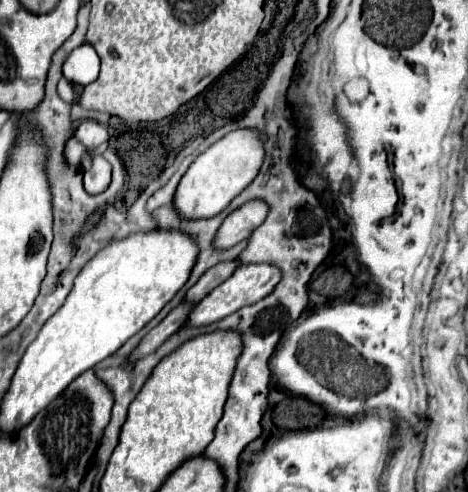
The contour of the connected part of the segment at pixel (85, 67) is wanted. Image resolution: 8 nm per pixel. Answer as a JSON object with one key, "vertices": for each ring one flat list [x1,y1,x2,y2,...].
{"vertices":[[91,44,77,46,63,64,63,76,73,82,87,86,99,76,99,56]]}

